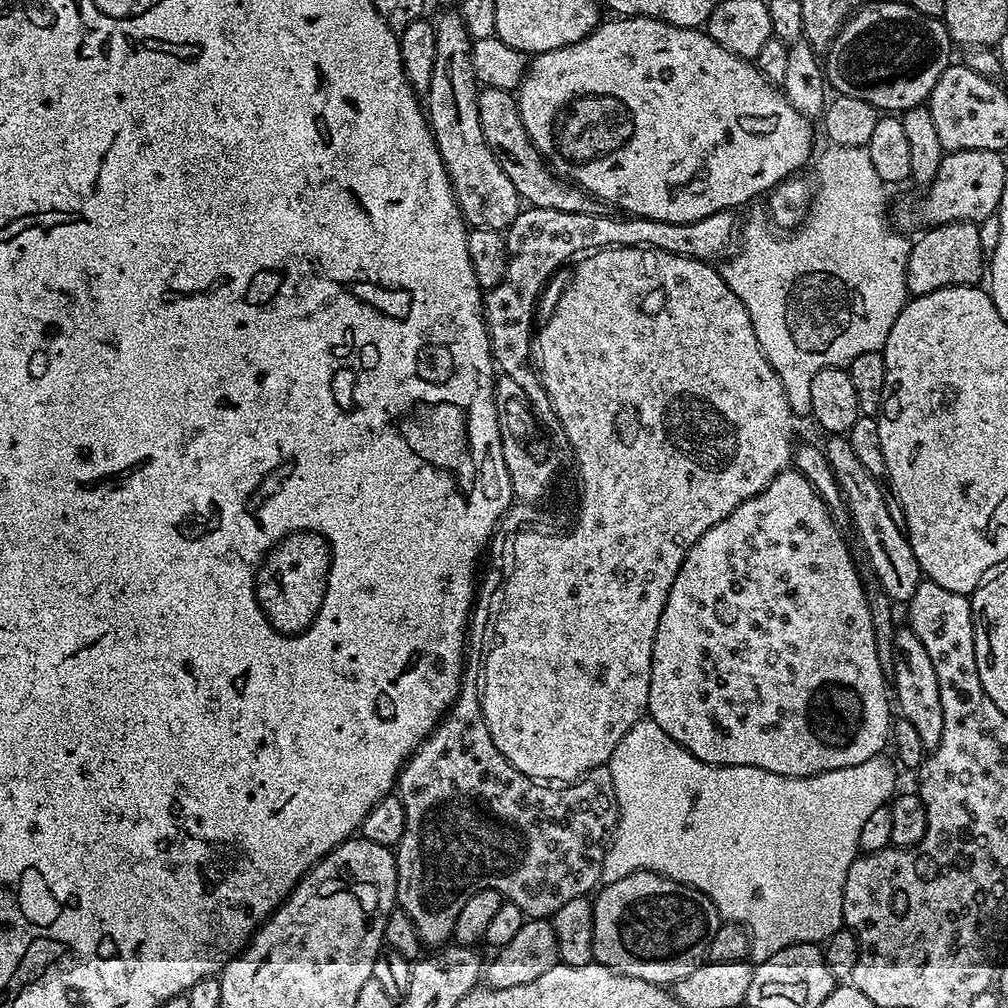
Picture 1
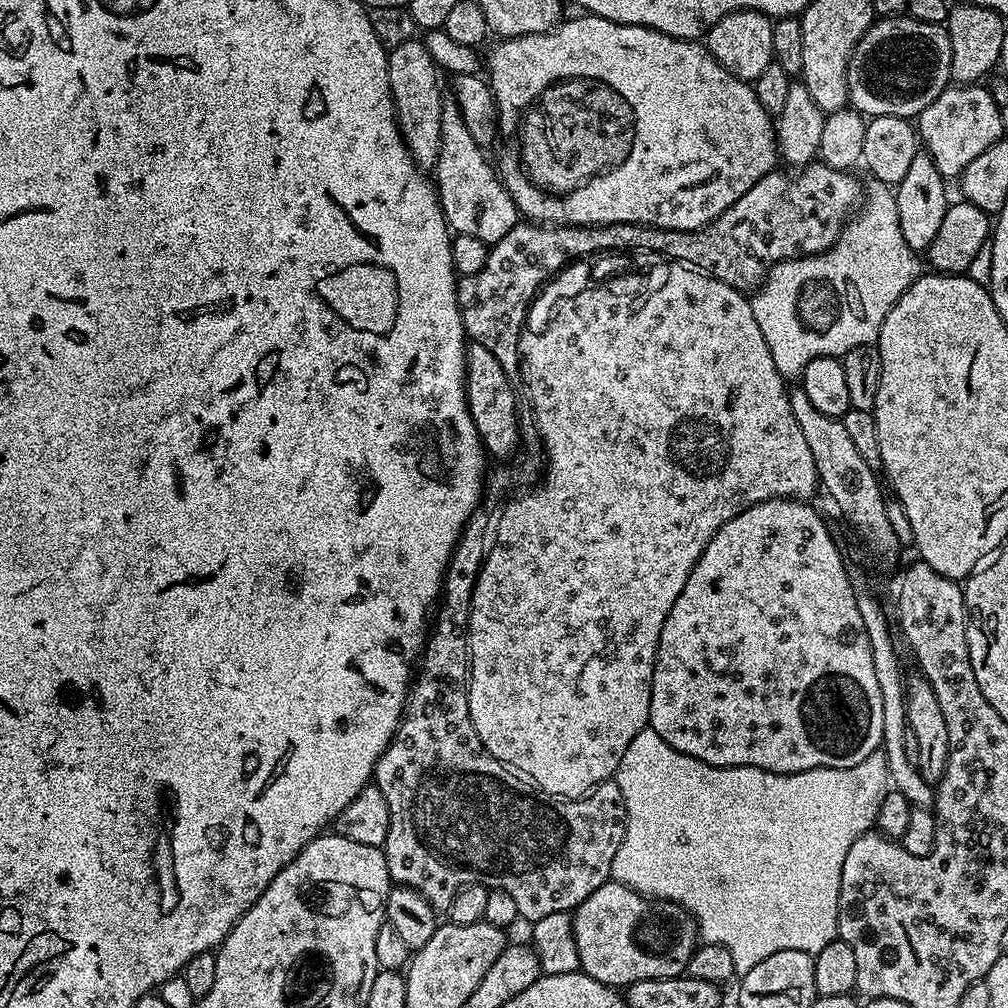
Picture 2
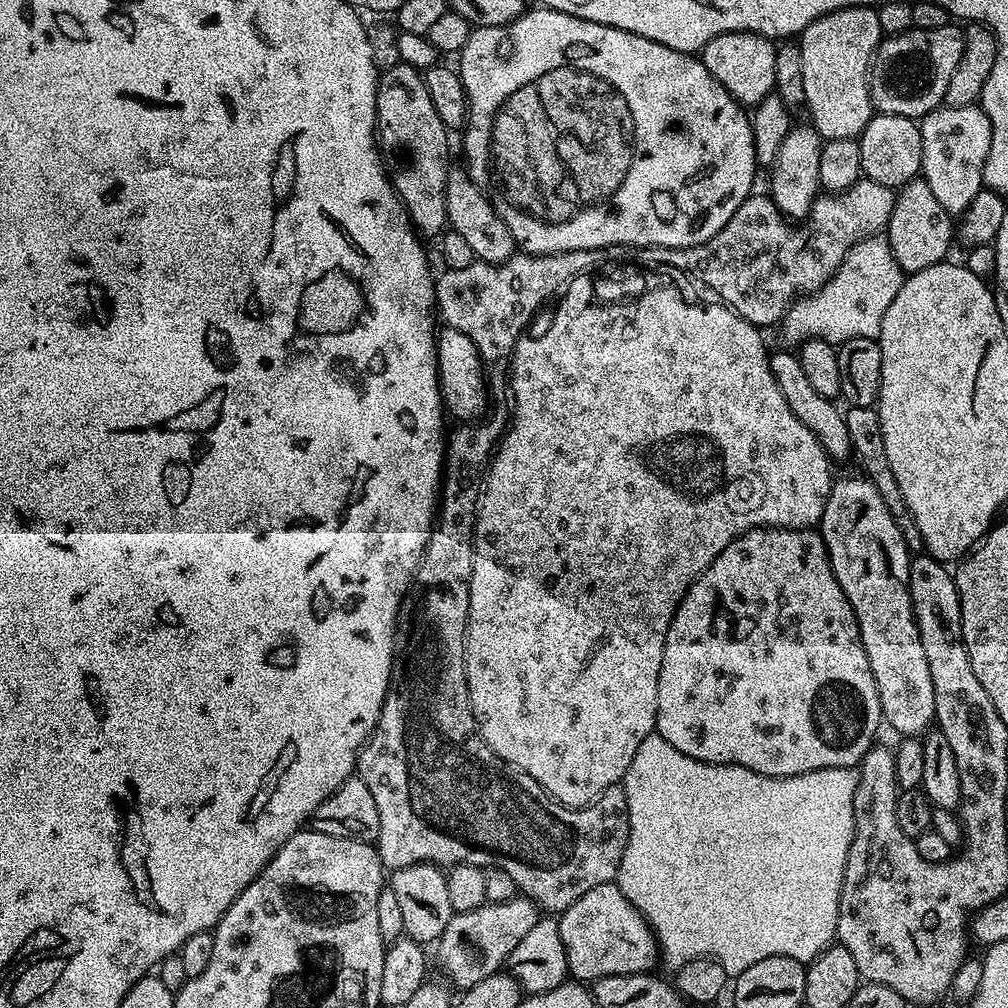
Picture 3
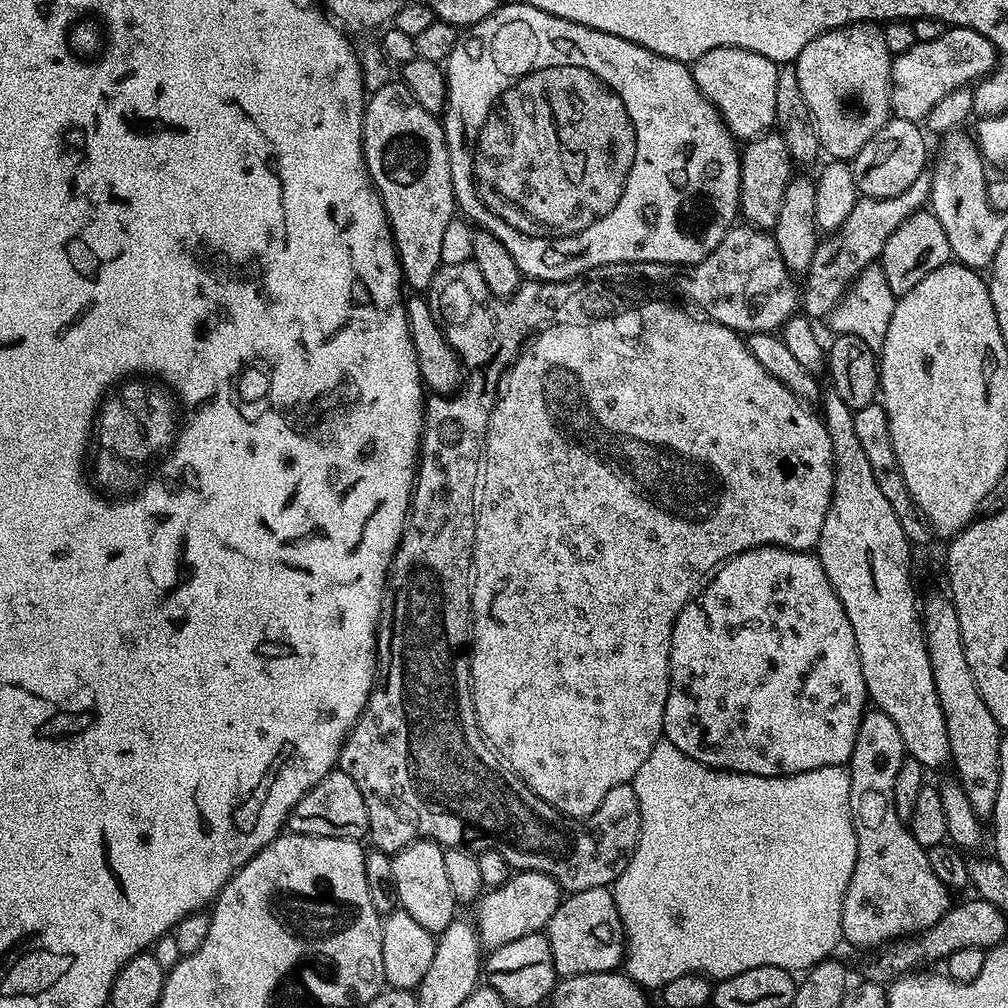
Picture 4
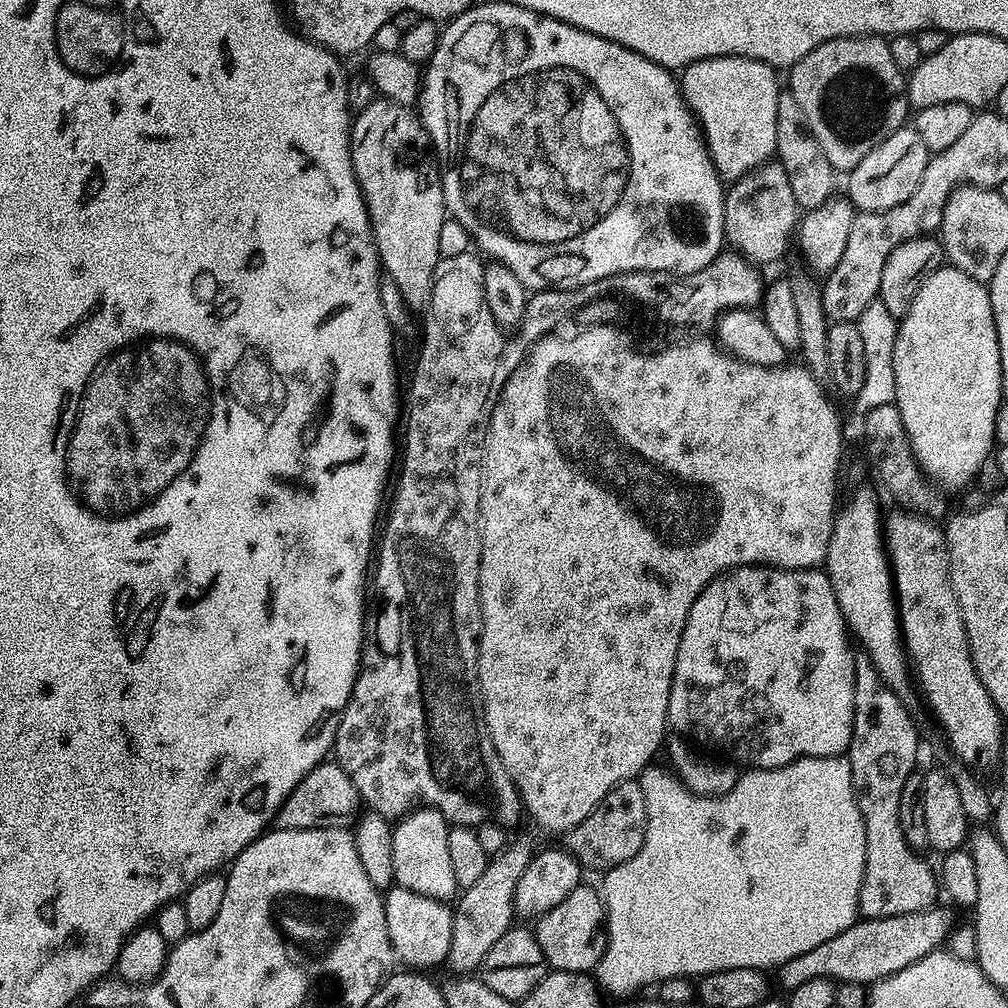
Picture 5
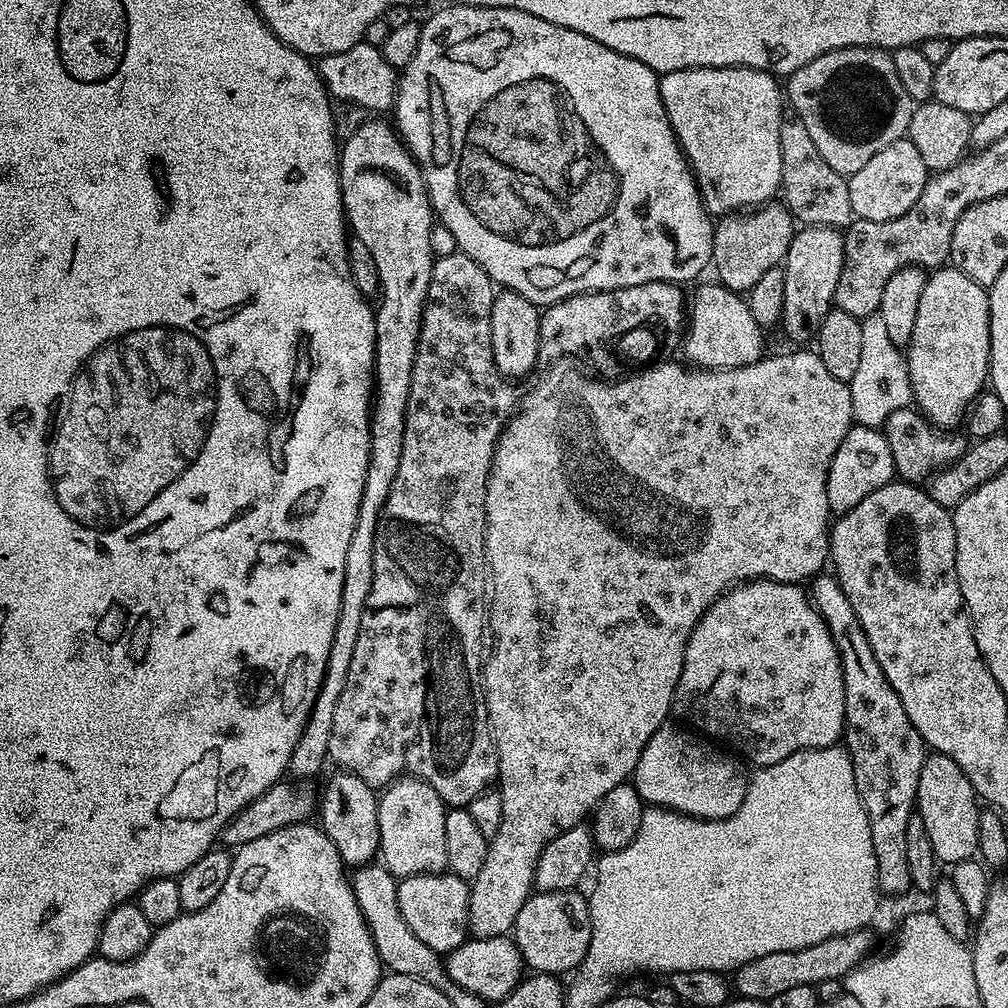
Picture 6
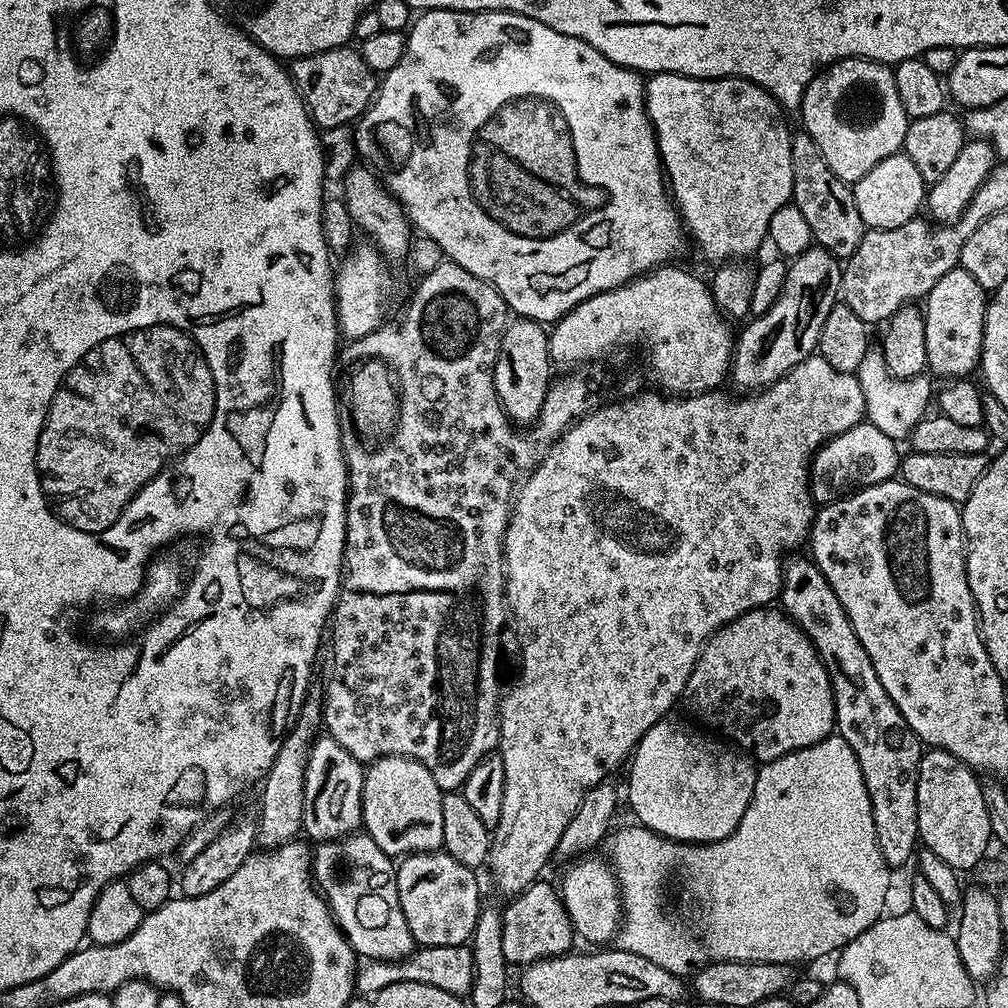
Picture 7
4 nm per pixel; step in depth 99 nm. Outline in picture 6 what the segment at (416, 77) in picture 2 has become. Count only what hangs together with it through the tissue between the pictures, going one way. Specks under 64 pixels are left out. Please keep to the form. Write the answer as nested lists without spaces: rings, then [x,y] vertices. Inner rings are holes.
[[[368,118],[365,124],[360,124],[348,136],[348,141],[343,141],[340,148],[340,193],[342,194],[342,202],[344,203],[344,214],[346,217],[347,227],[350,229],[351,235],[355,239],[360,240],[363,246],[370,250],[370,255],[374,258],[374,263],[377,266],[378,278],[380,279],[380,295],[378,297],[378,307],[375,309],[376,314],[376,363],[374,365],[374,403],[370,409],[370,419],[372,422],[372,449],[370,450],[370,462],[368,463],[368,473],[366,474],[366,482],[362,490],[362,502],[358,506],[358,522],[354,526],[354,534],[350,534],[350,547],[346,550],[346,570],[343,574],[343,590],[342,602],[340,603],[340,612],[338,618],[338,626],[335,627],[334,641],[331,643],[330,658],[327,659],[326,674],[323,676],[322,686],[319,688],[318,698],[315,699],[315,704],[311,708],[311,714],[308,715],[306,726],[303,728],[302,734],[299,736],[298,744],[294,748],[294,754],[291,755],[291,762],[289,764],[289,773],[296,775],[297,779],[304,780],[312,778],[308,776],[316,775],[323,764],[326,764],[328,748],[330,742],[330,731],[334,722],[334,709],[337,706],[338,698],[341,697],[342,690],[345,689],[346,675],[349,674],[350,661],[354,656],[355,643],[358,640],[358,630],[361,629],[361,618],[364,616],[364,608],[366,598],[369,597],[370,588],[373,586],[373,554],[374,542],[376,541],[376,526],[380,521],[381,515],[384,511],[384,503],[392,489],[394,478],[398,474],[398,462],[402,458],[402,442],[404,441],[404,419],[408,413],[408,399],[410,398],[410,382],[412,381],[412,371],[414,370],[414,358],[418,350],[418,342],[420,341],[420,317],[424,315],[424,303],[428,297],[428,283],[432,277],[432,266],[434,263],[434,253],[432,250],[432,230],[434,227],[434,213],[432,210],[432,203],[428,197],[428,191],[424,185],[424,175],[420,172],[420,165],[408,151],[403,140],[400,139],[395,127],[391,123],[388,124],[384,118]]]

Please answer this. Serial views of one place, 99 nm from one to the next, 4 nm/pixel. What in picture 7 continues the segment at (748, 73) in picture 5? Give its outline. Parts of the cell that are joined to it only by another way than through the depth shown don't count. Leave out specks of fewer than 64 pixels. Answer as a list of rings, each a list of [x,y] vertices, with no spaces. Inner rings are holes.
[[[658,72],[649,75],[644,90],[644,106],[648,110],[648,117],[652,119],[652,129],[656,132],[656,145],[660,151],[660,163],[664,165],[667,183],[670,185],[670,195],[679,211],[681,220],[689,237],[696,239],[698,247],[704,251],[708,260],[724,262],[729,258],[748,258],[751,252],[760,248],[760,243],[768,240],[770,218],[779,208],[785,207],[791,201],[794,186],[794,158],[792,157],[793,129],[788,129],[784,121],[785,109],[759,84],[751,84],[748,80],[741,80],[738,76],[723,76],[721,80],[699,80],[693,76],[681,76],[679,72]]]

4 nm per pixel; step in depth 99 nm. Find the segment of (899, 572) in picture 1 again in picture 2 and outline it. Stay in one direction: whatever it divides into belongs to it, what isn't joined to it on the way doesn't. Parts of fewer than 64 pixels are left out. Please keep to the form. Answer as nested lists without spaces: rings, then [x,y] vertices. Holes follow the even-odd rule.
[[[799,386],[789,391],[788,401],[790,410],[794,410],[794,419],[798,426],[802,426],[802,435],[810,446],[810,454],[814,454],[814,466],[820,479],[819,487],[828,491],[829,498],[840,507],[841,514],[856,527],[857,534],[873,558],[884,568],[894,567],[902,552],[902,545],[898,542],[898,534],[894,534],[894,526],[890,526],[890,518],[886,518],[886,493],[880,489],[881,477],[877,469],[866,466],[843,419],[835,420],[822,414],[810,402],[810,398],[806,398]]]

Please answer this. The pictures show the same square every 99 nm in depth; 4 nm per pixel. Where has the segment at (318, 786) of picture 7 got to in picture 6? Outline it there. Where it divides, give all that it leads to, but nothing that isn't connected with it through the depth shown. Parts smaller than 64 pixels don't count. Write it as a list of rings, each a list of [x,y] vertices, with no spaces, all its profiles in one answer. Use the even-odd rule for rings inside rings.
[[[341,771],[328,784],[328,789],[322,792],[322,803],[318,808],[318,820],[324,833],[334,842],[340,856],[353,866],[367,865],[377,859],[380,851],[380,827],[378,826],[378,796],[373,789],[352,775]]]

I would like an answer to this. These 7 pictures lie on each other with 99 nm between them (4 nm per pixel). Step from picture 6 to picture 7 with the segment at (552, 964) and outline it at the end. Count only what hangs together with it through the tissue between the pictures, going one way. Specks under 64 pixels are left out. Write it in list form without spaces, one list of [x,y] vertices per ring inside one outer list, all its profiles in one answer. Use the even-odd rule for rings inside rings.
[[[537,882],[529,886],[524,892],[519,892],[517,896],[511,897],[507,901],[508,908],[503,909],[504,921],[502,922],[502,954],[509,965],[527,966],[545,960],[551,956],[563,956],[573,951],[574,933],[572,923],[566,912],[566,906],[560,900],[560,893],[555,887],[552,888],[545,882]]]

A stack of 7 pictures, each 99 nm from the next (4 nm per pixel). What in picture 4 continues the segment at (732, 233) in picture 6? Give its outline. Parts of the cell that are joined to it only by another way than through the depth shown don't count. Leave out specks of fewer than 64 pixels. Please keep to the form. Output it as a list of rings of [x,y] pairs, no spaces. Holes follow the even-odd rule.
[[[769,130],[755,140],[747,141],[740,153],[740,210],[739,215],[744,216],[753,228],[765,230],[775,229],[778,222],[778,210],[782,210],[782,194],[786,194],[786,186],[794,175],[794,161],[790,150],[786,150],[786,142],[779,131]]]

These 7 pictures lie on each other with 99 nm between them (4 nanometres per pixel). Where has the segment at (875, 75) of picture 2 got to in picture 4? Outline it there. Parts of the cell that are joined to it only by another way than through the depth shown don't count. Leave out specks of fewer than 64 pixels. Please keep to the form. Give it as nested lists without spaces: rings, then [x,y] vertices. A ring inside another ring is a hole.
[[[945,27],[942,38],[934,42],[917,40],[910,50],[892,58],[892,110],[897,120],[923,121],[950,94],[983,81],[997,67],[998,53],[978,30]]]

